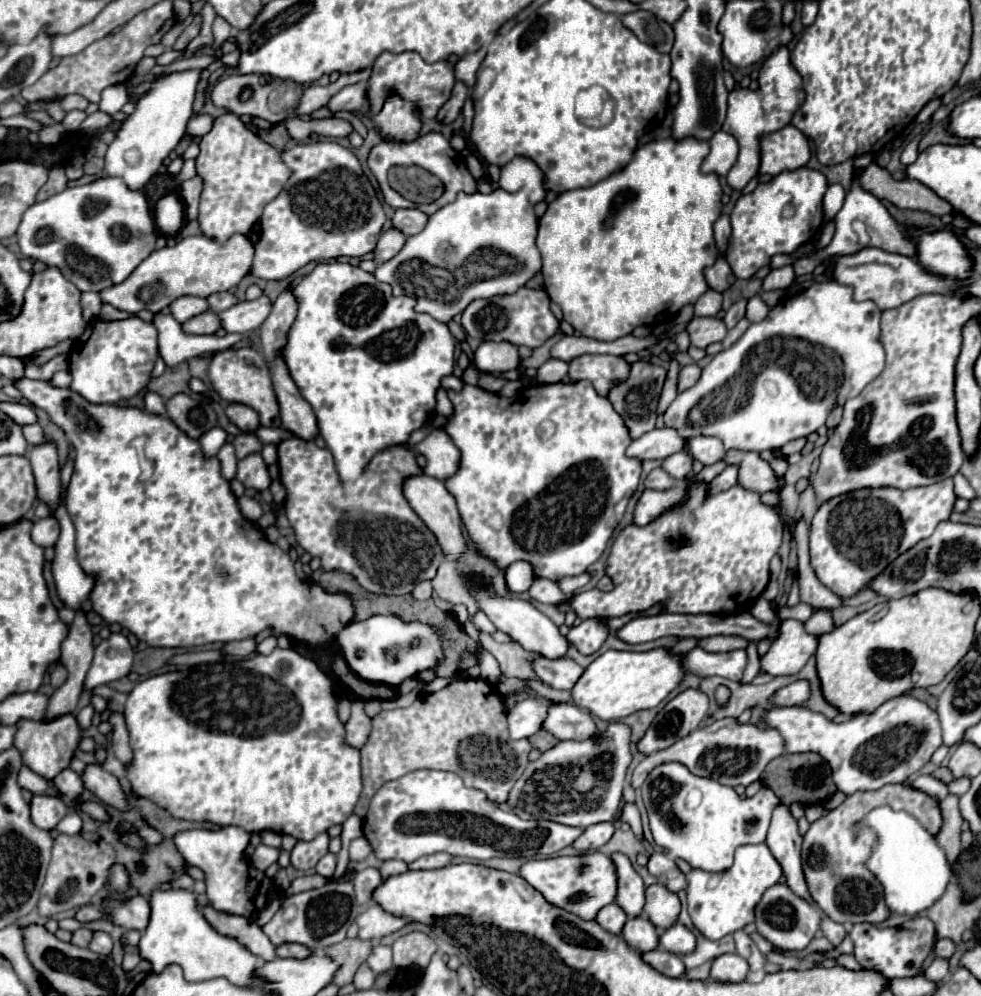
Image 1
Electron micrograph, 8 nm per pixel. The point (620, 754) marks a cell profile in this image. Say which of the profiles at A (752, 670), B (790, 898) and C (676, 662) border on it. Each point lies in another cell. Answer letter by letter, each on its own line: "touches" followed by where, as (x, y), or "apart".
A: apart
B: apart
C: touches (613, 722)

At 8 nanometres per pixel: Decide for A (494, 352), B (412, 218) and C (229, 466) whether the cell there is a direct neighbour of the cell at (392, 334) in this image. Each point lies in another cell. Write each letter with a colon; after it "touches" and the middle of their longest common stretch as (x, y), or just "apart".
A: apart
B: apart
C: apart

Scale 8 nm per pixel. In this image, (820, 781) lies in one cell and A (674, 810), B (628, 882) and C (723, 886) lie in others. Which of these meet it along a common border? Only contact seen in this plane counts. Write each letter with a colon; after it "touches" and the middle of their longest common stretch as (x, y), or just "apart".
A: touches (773, 792)
B: apart
C: apart

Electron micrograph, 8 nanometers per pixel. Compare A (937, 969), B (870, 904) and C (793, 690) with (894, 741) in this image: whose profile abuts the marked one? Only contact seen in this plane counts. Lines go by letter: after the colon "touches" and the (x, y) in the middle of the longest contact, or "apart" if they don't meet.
A: apart
B: touches (865, 790)
C: touches (789, 705)

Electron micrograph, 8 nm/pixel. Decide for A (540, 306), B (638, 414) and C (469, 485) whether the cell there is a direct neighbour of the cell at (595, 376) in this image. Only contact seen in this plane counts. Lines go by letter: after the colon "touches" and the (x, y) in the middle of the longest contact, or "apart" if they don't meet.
A: apart
B: touches (621, 381)
C: touches (591, 384)

